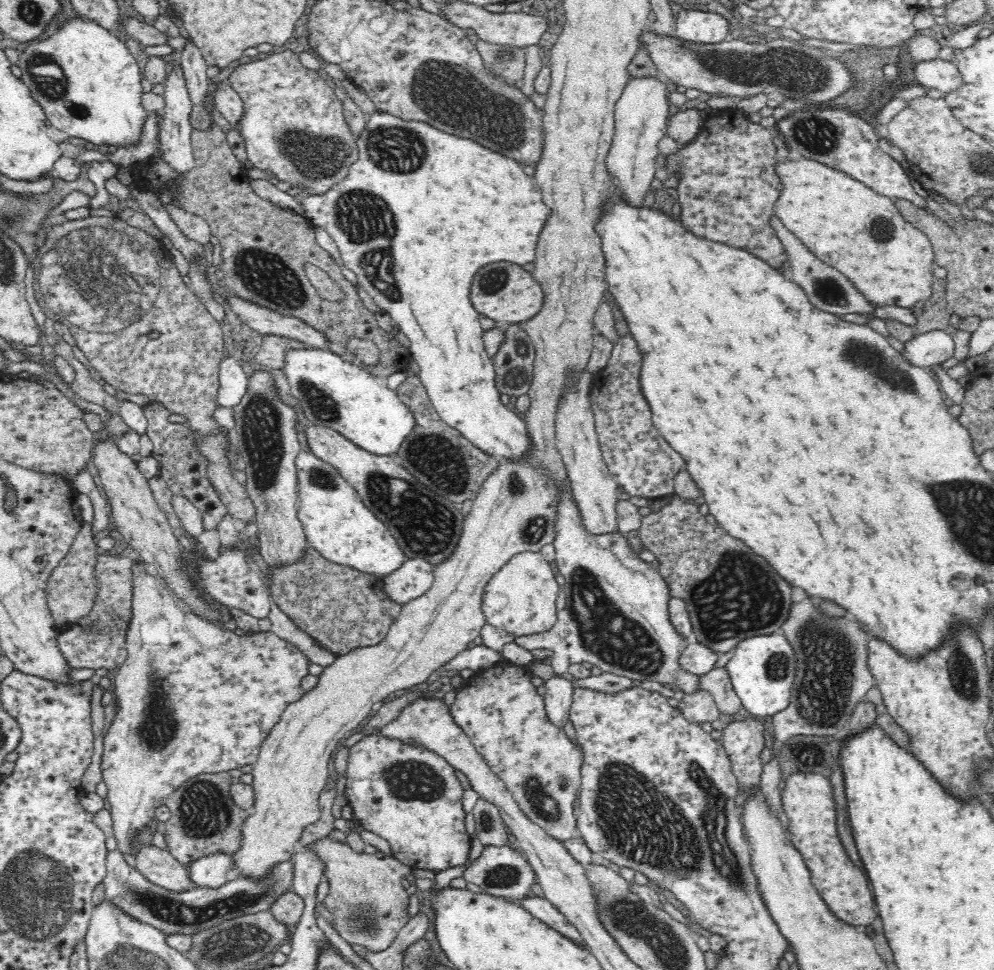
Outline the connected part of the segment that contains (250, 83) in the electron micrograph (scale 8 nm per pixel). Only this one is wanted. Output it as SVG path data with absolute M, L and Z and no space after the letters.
M288 50L280 52L280 54L271 53L266 56L260 56L253 62L250 61L237 66L237 68L230 73L229 81L231 88L242 98L242 101L244 101L244 118L238 122L236 129L243 137L248 161L254 167L269 170L275 174L278 180L292 184L294 191L307 189L310 194L316 195L325 193L334 183L340 182L345 176L348 176L349 168L353 163L357 162L359 148L356 136L352 134L352 128L348 126L348 122L346 122L346 118L344 118L343 102L338 100L338 96L336 96L334 90L328 86L328 82L320 76L317 70L308 69L302 65L298 54L294 54L294 52Z

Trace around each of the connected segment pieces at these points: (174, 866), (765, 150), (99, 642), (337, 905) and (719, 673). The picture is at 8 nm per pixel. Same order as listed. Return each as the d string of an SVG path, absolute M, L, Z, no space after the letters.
M150 844L138 848L134 857L135 868L152 884L170 892L190 891L195 887L185 867L169 851Z
M738 108L717 109L707 114L696 136L684 145L678 145L674 154L664 156L664 170L678 180L676 200L680 204L680 224L689 234L712 242L742 248L760 258L778 271L786 268L788 255L770 220L776 214L776 202L782 196L784 184L776 173L781 160L776 156L772 132L759 123L752 122Z
M101 552L96 566L98 580L98 600L90 616L76 622L64 632L59 632L59 648L72 668L106 668L114 671L127 657L124 644L126 630L131 617L132 566L134 555L124 553L112 555Z
M327 836L324 839L316 840L312 847L326 863L326 874L324 875L327 877L330 892L323 903L326 906L326 912L334 917L334 929L350 944L361 944L372 954L390 948L398 931L404 928L404 925L410 920L410 914L408 914L410 896L408 896L406 888L402 886L402 878L410 877L410 874L413 873L412 868L394 856L379 858L374 854L357 853L347 843L334 837L332 840L328 840Z
M725 667L714 668L704 675L700 675L700 685L703 690L712 695L718 710L722 714L732 715L742 707L742 701L734 689L730 673Z

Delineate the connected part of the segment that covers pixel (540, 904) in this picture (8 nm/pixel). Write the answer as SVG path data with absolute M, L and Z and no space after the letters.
M530 894L528 897L518 900L517 903L522 905L532 916L545 922L550 928L556 929L564 936L570 937L570 939L582 945L582 947L586 947L581 942L577 930L565 919L565 916L557 908L553 907L553 904L548 899Z

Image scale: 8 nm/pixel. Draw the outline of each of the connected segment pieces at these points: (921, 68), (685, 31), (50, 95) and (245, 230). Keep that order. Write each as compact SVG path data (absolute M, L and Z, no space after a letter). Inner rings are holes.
M939 58L915 64L914 75L927 90L934 88L943 96L956 93L964 87L963 74L951 62Z
M683 8L675 22L675 38L686 43L714 45L731 37L730 24L720 14Z
M75 14L72 19L64 21L50 38L30 44L20 53L17 64L22 72L20 80L30 91L30 97L44 111L49 125L96 146L109 146L113 150L138 146L142 142L144 122L151 112L142 103L145 93L138 62L125 45L96 23Z
M218 126L216 128L210 128L208 130L196 130L193 128L192 130L192 148L194 152L194 159L195 159L195 168L190 170L184 178L180 178L180 183L182 183L182 191L184 191L184 194L182 194L182 198L180 198L180 201L182 201L182 208L192 214L195 214L196 216L202 217L205 221L208 221L208 224L210 225L210 228L212 229L212 234L219 240L220 246L222 246L222 263L220 263L221 271L224 274L223 278L223 289L227 289L230 292L232 292L235 296L238 296L238 298L252 304L256 304L262 308L269 308L270 310L273 310L274 312L279 312L280 314L284 316L292 316L299 318L300 320L303 320L304 322L310 323L312 326L316 327L316 329L320 329L320 331L324 331L326 335L328 335L328 341L330 341L330 349L332 352L336 352L336 354L340 356L344 356L345 359L349 359L349 357L345 357L345 354L343 352L343 348L348 340L348 338L351 338L352 336L359 336L363 339L371 340L372 342L377 344L377 347L380 349L381 356L380 356L380 362L378 362L378 366L376 368L366 368L366 370L372 372L374 375L382 375L383 377L387 378L391 374L394 374L396 371L400 370L406 370L408 369L408 362L412 359L411 352L406 347L400 347L397 343L396 337L392 334L385 332L380 328L378 325L378 322L376 321L376 316L374 315L374 312L369 311L363 301L358 298L358 293L356 291L356 286L350 282L350 280L344 280L344 276L342 275L342 270L340 269L340 266L334 261L334 258L318 243L316 243L316 238L314 234L314 225L305 217L304 214L297 214L292 213L288 209L281 209L280 207L277 207L276 205L273 205L270 203L270 201L264 200L260 198L259 196L256 196L252 191L251 188L247 185L247 176L244 172L243 165L236 159L236 156L232 154L232 150L230 146L228 145L228 140L226 139L226 133L222 131ZM303 262L310 262L324 270L324 272L328 273L334 281L338 281L338 284L340 284L340 287L344 289L344 292L346 292L346 299L342 303L336 303L336 302L328 302L324 301L324 299L320 299L320 296L316 294L316 289L314 286L312 286L312 283L308 280L308 277L305 275L304 269L302 268Z

